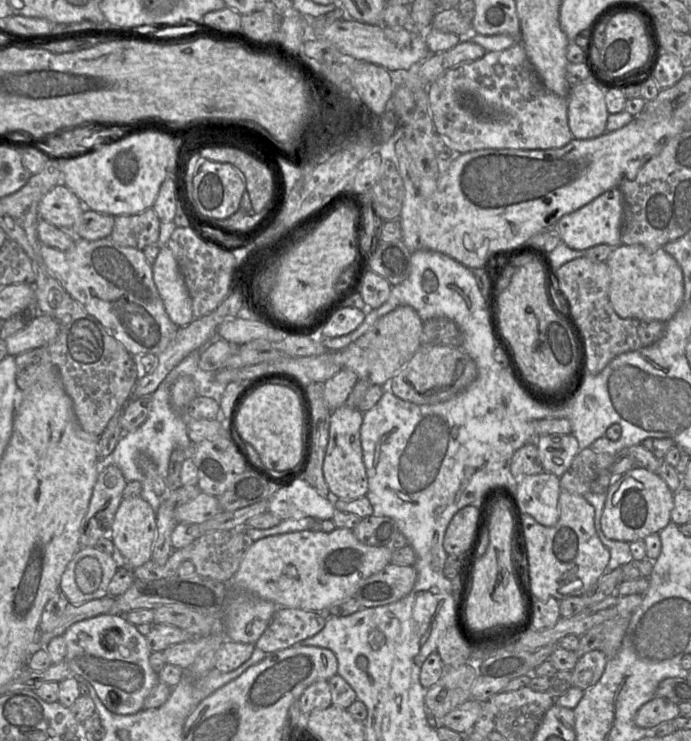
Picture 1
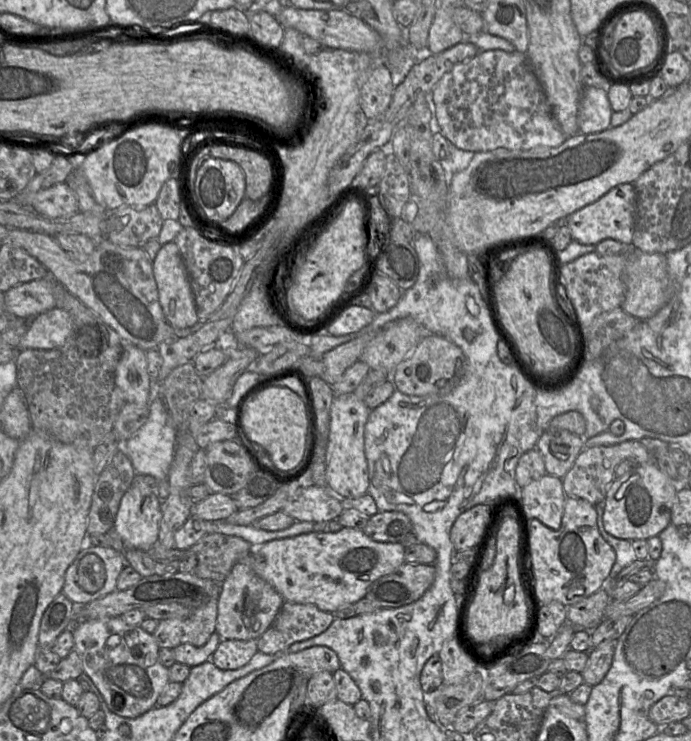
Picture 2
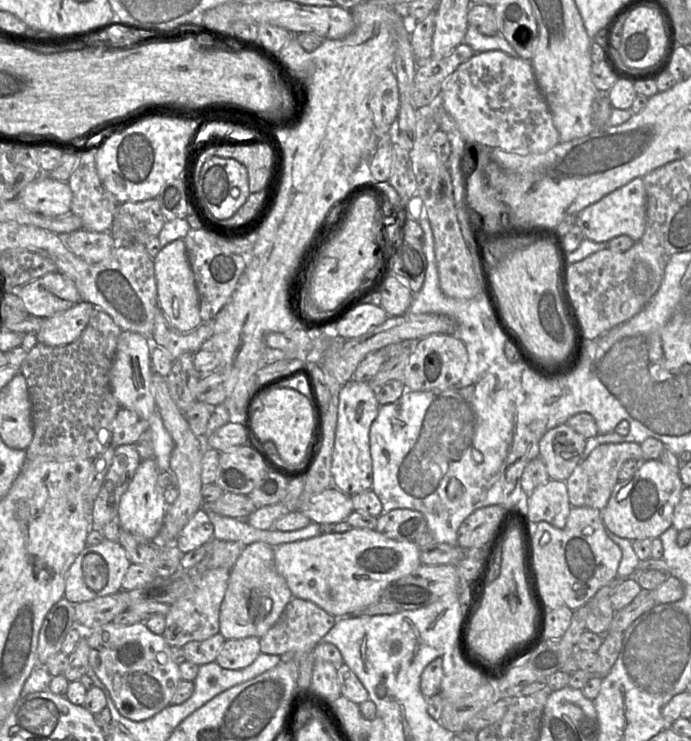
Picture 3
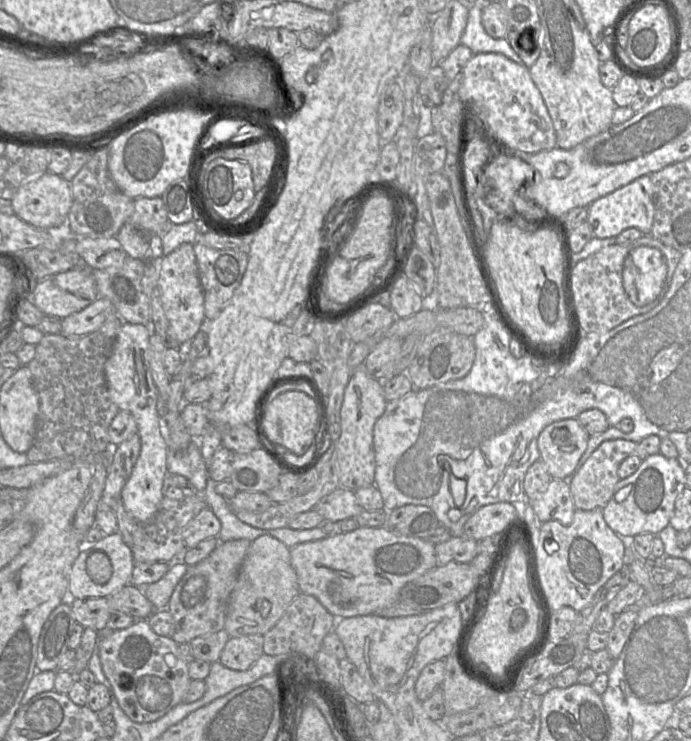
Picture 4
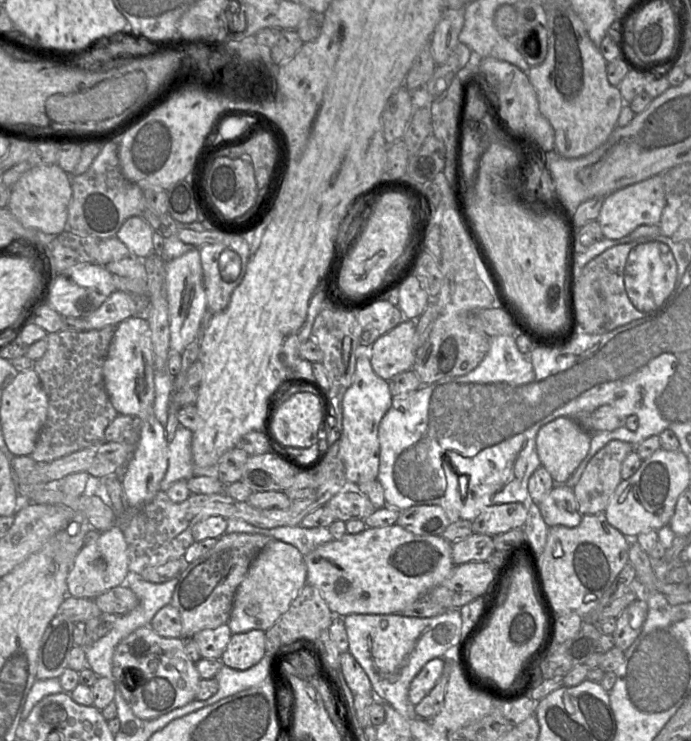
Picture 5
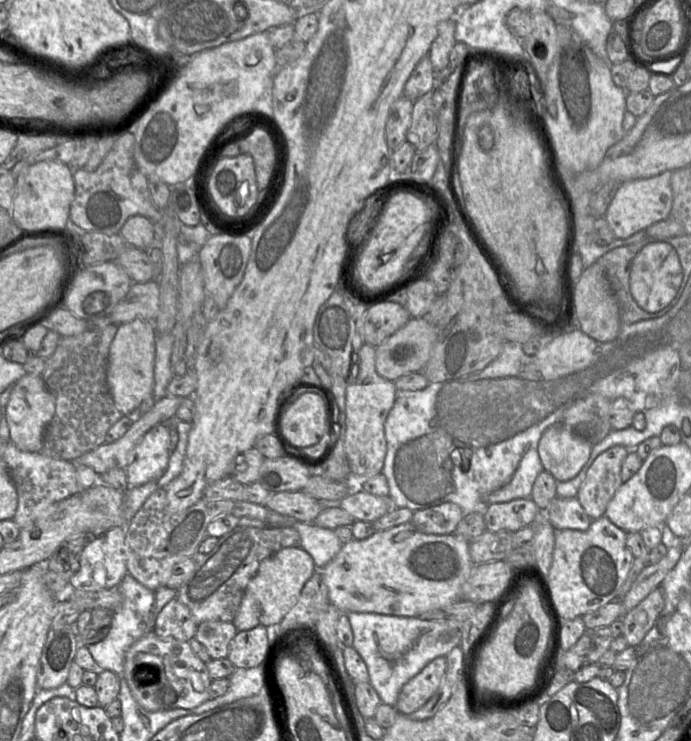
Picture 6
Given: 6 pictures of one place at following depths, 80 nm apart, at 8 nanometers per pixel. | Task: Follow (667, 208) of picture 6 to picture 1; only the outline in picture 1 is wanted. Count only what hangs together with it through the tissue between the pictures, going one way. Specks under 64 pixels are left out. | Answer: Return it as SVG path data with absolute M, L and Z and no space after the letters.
M614 187L582 208L561 217L556 223L556 230L561 242L574 250L586 251L599 244L607 244L615 248L621 245L622 216L622 193L619 187Z

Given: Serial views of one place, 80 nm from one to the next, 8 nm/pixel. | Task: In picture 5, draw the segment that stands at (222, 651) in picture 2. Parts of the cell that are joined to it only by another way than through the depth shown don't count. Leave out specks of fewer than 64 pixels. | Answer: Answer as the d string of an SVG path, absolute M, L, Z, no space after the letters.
M254 629L232 634L221 657L222 663L237 670L247 670L256 665L266 654L265 632Z

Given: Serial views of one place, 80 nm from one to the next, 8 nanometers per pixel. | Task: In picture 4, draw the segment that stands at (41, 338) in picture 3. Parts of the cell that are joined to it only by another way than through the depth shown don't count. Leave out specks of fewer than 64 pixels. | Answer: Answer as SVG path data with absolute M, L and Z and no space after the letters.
M98 297L83 310L61 319L61 332L67 337L81 337L98 330L106 319L115 312L112 302Z

